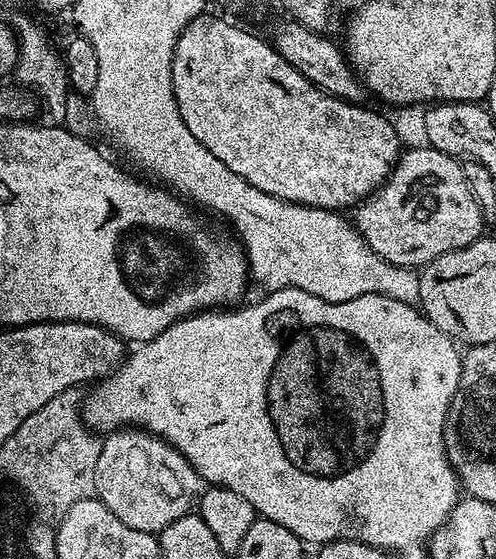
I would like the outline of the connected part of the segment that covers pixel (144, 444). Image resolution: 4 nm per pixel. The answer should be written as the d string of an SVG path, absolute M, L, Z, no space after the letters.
M139 428L118 429L115 432L109 433L101 441L96 469L94 471L94 484L96 490L95 497L99 499L102 504L108 506L108 510L111 510L112 514L115 514L116 518L120 519L120 522L124 523L126 526L131 526L134 530L144 530L145 532L153 532L155 534L166 529L167 526L171 525L172 522L177 520L177 518L187 515L193 509L193 506L202 490L201 476L178 450L167 443L166 440L162 440L145 429Z

